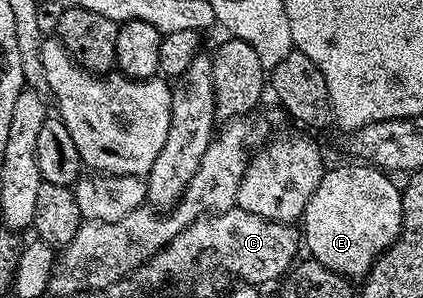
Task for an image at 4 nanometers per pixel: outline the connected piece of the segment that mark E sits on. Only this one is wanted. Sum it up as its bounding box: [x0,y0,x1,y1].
[300,165,402,280]

